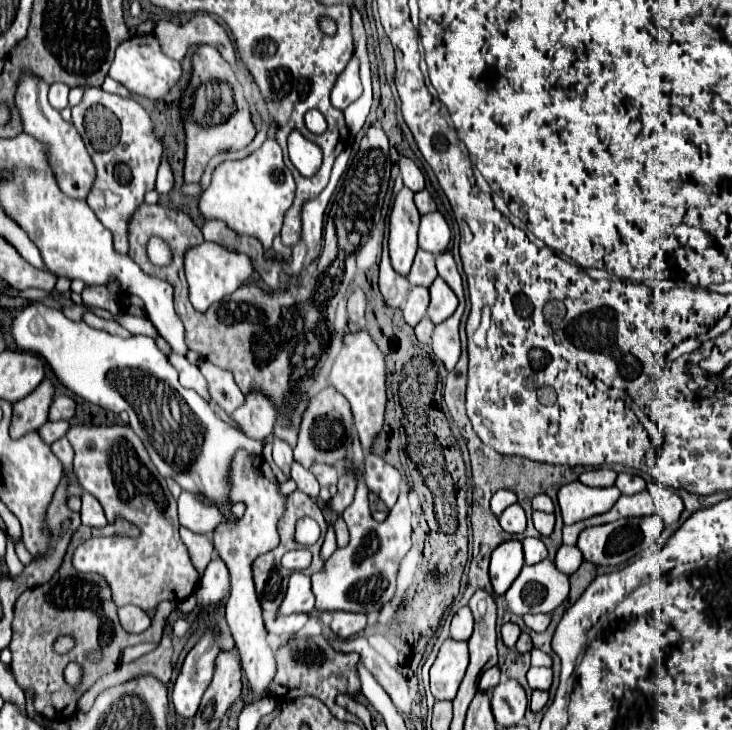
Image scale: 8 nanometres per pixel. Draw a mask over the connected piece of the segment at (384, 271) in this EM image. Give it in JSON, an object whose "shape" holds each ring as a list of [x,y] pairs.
{"shape":[[[384,248],[382,252],[382,262],[380,262],[380,274],[378,274],[378,288],[380,288],[380,294],[384,296],[384,302],[390,306],[390,308],[402,308],[404,306],[404,300],[408,296],[408,290],[410,290],[410,284],[404,276],[398,276],[390,264],[390,258],[388,258],[388,250]]]}

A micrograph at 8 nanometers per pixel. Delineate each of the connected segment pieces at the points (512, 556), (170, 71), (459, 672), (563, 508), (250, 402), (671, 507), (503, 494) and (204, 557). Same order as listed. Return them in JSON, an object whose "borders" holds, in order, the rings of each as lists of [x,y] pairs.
{"borders":[[[[508,540],[500,544],[492,552],[492,560],[490,560],[490,582],[494,592],[502,596],[512,586],[522,566],[524,566],[522,544],[518,540]]],[[[130,36],[116,48],[116,56],[110,66],[110,78],[122,82],[128,90],[140,96],[160,100],[182,78],[182,66],[180,62],[170,60],[162,54],[158,40],[154,36]]],[[[448,638],[430,668],[430,690],[436,700],[454,700],[468,666],[468,644]]],[[[570,482],[558,490],[558,506],[564,524],[574,524],[596,514],[604,514],[616,504],[618,498],[620,490],[616,486],[590,488],[582,482]]],[[[252,392],[246,396],[246,402],[230,414],[230,418],[248,438],[266,440],[272,434],[276,410],[266,396],[262,396],[260,392]]],[[[650,482],[648,484],[648,492],[654,498],[656,504],[656,514],[664,520],[666,526],[670,526],[672,522],[676,522],[684,510],[682,498],[668,486],[660,484],[660,482]]],[[[498,490],[494,496],[492,496],[492,500],[490,500],[490,510],[492,510],[492,514],[496,514],[496,516],[500,516],[508,506],[512,506],[512,504],[516,504],[518,500],[516,500],[516,494],[514,492],[510,492],[510,490]]],[[[180,526],[180,538],[184,542],[184,546],[188,548],[190,552],[190,560],[198,572],[198,576],[202,578],[204,574],[204,568],[208,566],[208,562],[212,560],[212,554],[214,554],[214,546],[212,546],[212,540],[208,536],[202,536],[202,534],[194,534],[190,532],[188,528]]]]}

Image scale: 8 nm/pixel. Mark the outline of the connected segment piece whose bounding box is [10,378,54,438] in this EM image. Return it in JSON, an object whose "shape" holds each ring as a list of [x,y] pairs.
{"shape":[[[46,378],[46,380],[42,380],[42,384],[32,394],[28,394],[26,398],[14,402],[12,404],[14,410],[12,410],[10,436],[20,438],[28,432],[38,430],[42,424],[46,424],[52,396],[54,396],[54,386]]]}

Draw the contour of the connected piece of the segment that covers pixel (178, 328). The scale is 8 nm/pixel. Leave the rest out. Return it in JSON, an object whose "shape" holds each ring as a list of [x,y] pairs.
{"shape":[[[140,274],[140,284],[136,286],[134,292],[130,292],[138,298],[142,298],[146,316],[158,330],[158,334],[170,344],[170,348],[178,354],[186,354],[188,348],[184,344],[184,326],[174,310],[172,302],[172,286],[160,278]]]}

